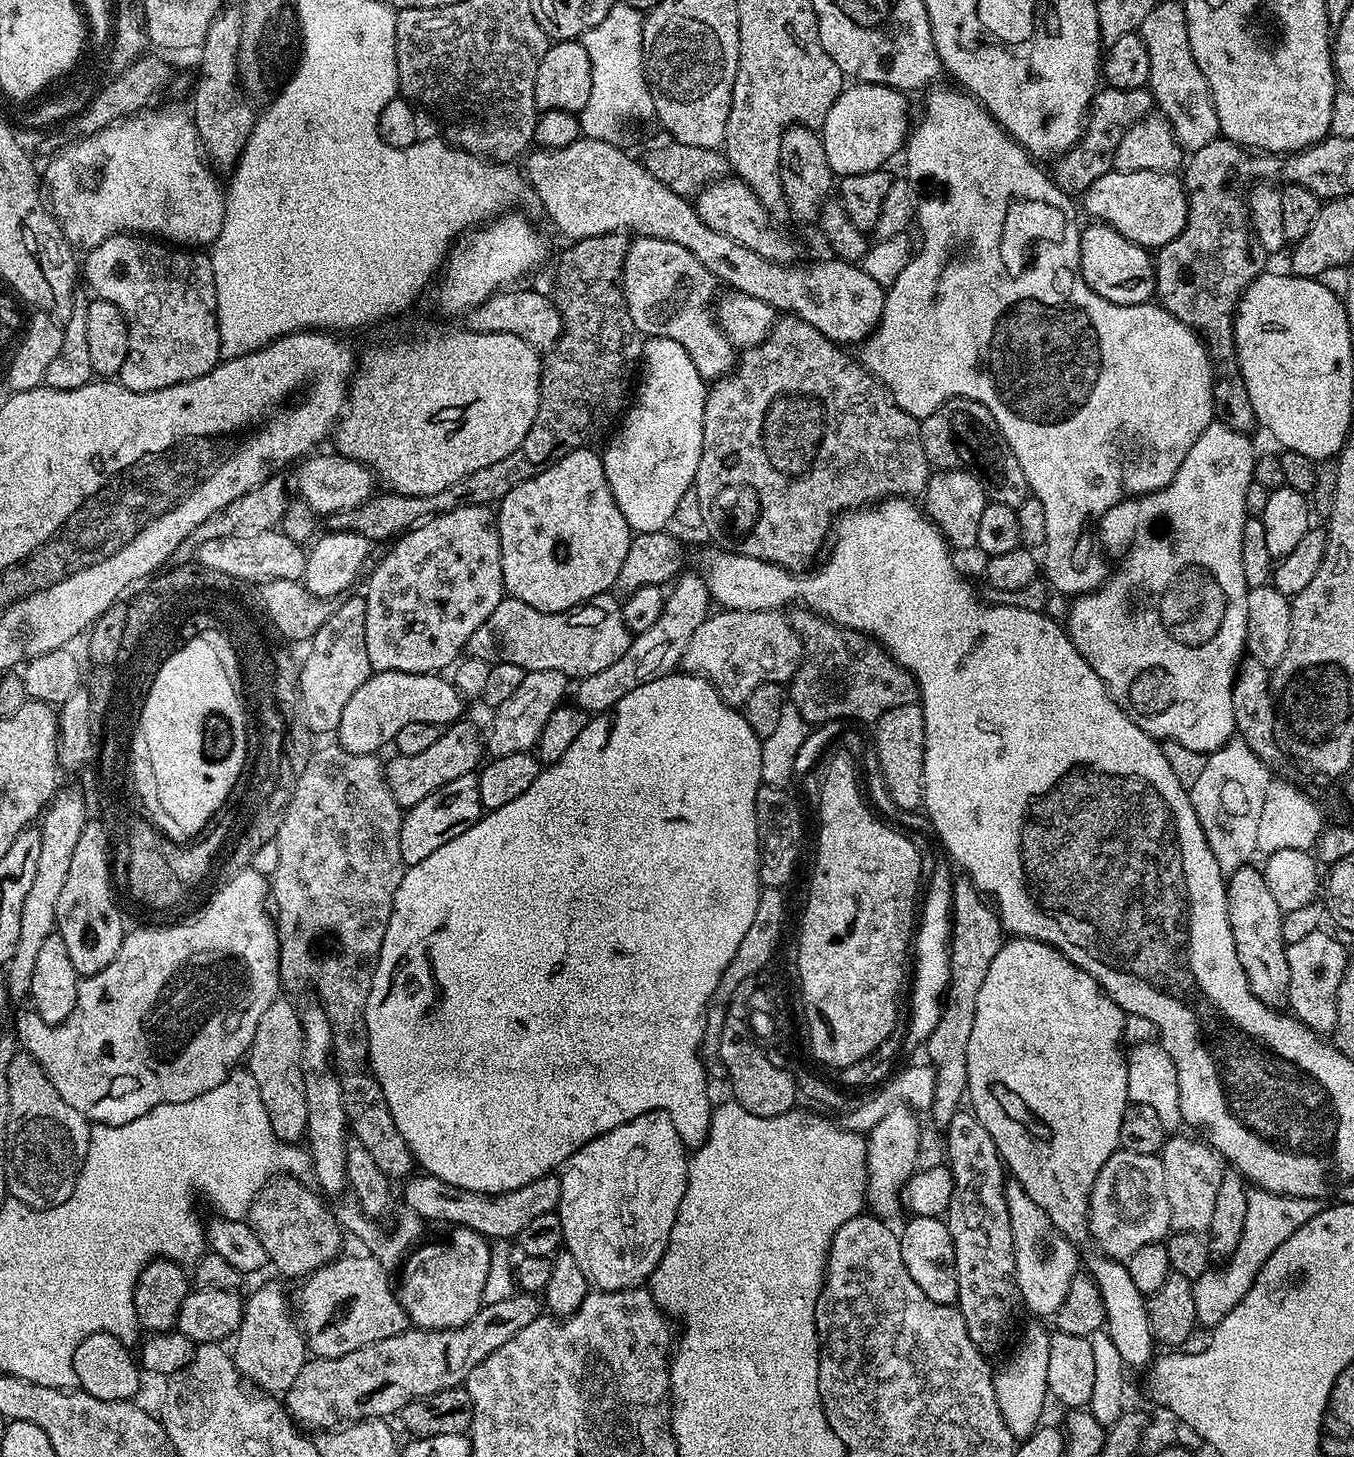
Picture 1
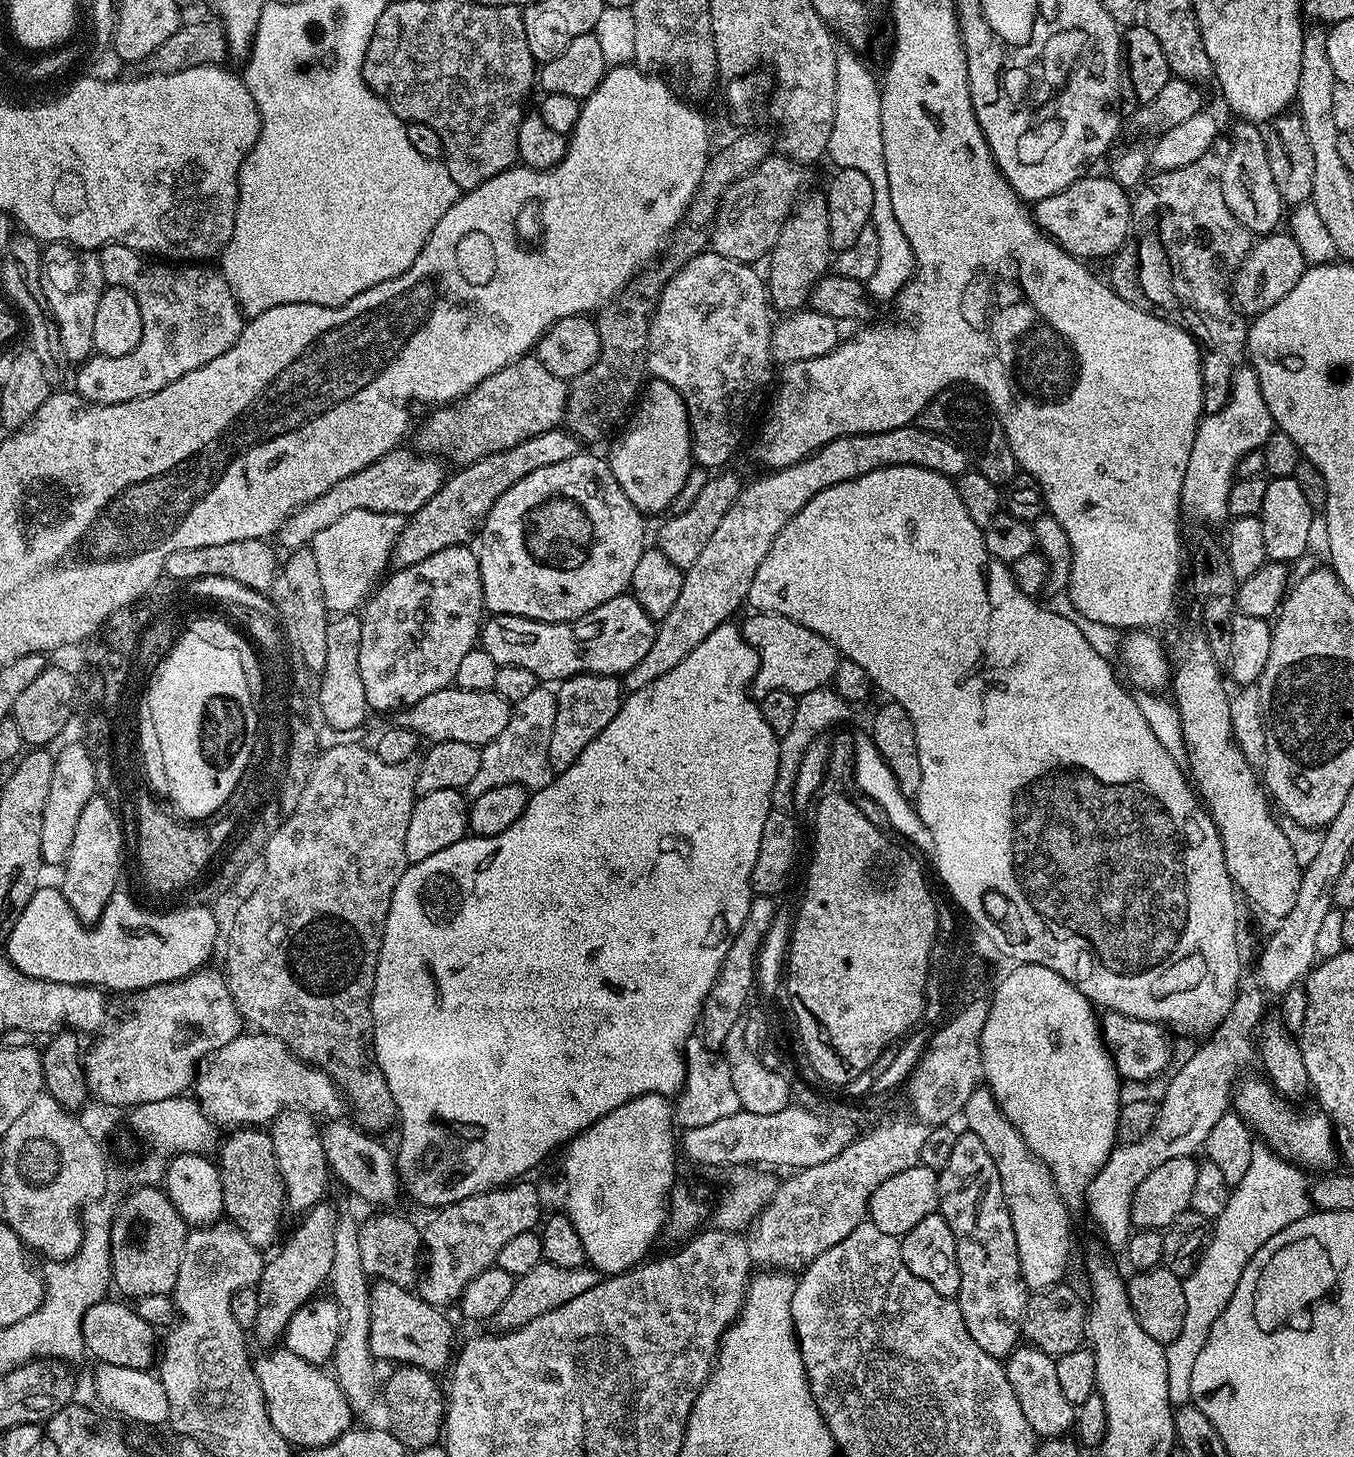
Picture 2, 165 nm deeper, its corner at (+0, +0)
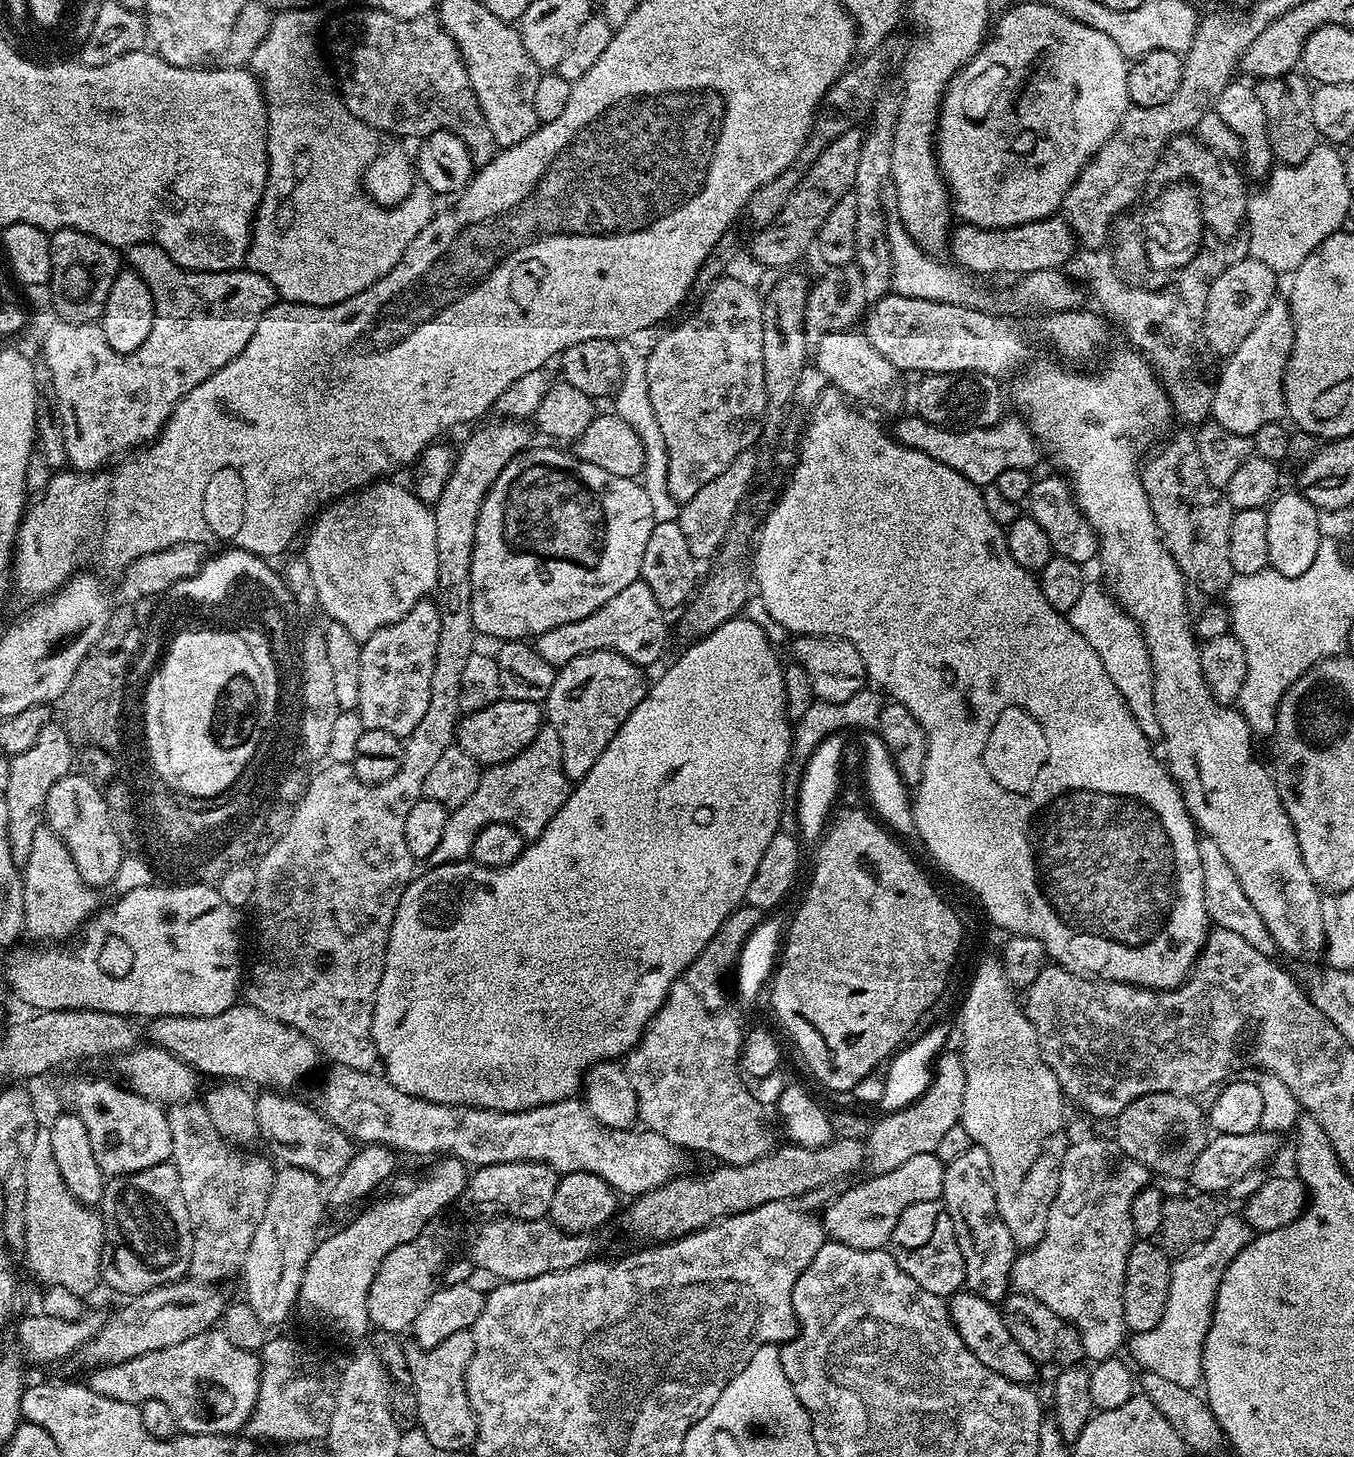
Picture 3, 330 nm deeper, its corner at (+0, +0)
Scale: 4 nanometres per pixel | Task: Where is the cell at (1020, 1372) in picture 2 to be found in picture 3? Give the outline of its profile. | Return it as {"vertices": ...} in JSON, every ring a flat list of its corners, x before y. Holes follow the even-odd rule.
{"vertices":[[961,1290,947,1301,948,1317,962,1342,966,1344,966,1350,986,1366,986,1370,994,1370,1002,1378,1006,1378,1015,1384,1031,1385,1036,1376,1037,1361,1030,1358,1028,1354,1016,1342,1010,1338,1010,1330,1006,1330,1003,1311,997,1305,988,1303,987,1300,978,1298,974,1293]]}

